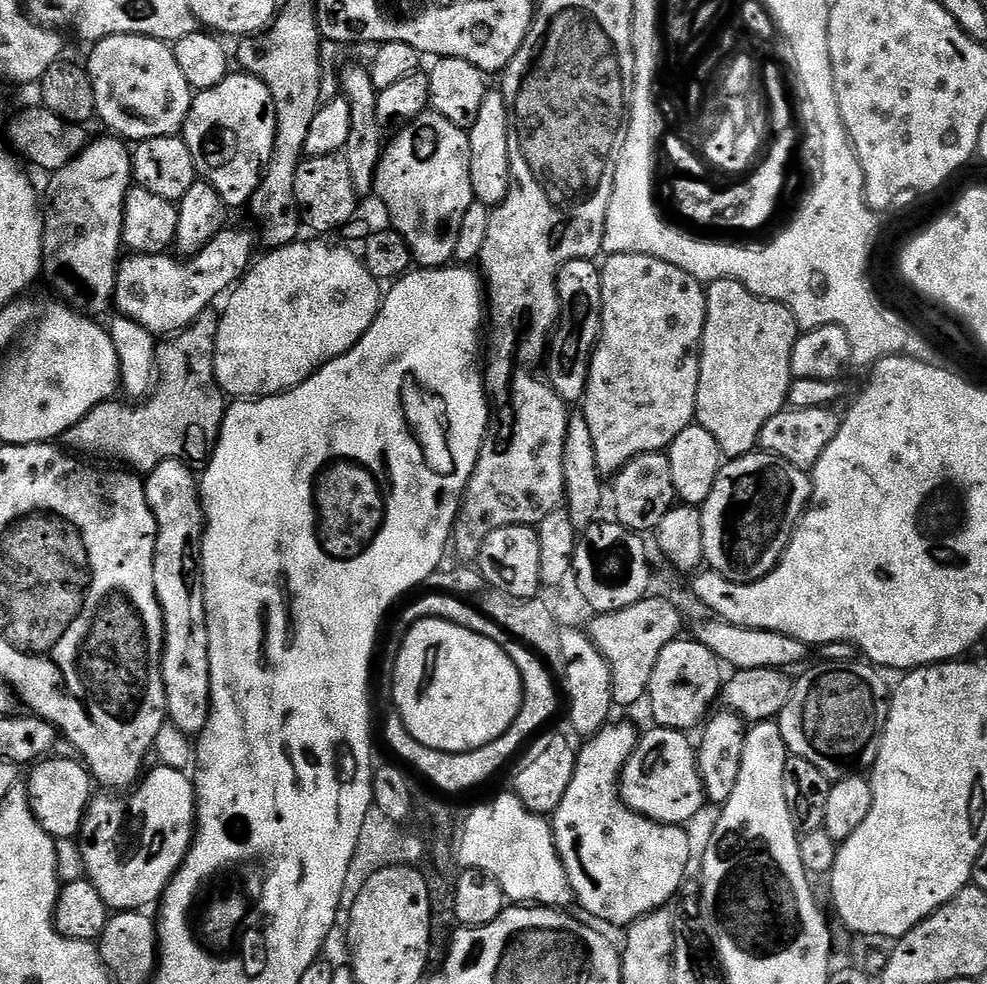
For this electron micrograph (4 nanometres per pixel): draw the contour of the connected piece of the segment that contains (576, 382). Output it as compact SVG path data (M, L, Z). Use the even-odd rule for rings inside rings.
M571 260L558 273L556 292L560 296L558 327L546 352L546 382L565 402L583 401L588 385L588 361L600 336L600 268L592 260Z

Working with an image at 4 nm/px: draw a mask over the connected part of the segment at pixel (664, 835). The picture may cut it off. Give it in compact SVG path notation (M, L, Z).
M615 722L605 724L595 736L585 739L584 749L581 747L576 753L574 778L570 778L562 803L550 817L552 837L556 839L556 849L575 903L580 903L593 916L593 921L605 920L621 926L633 924L638 918L671 905L672 895L679 890L692 860L692 840L683 827L647 820L626 807L620 797L620 773L636 749L637 739L638 732L630 725Z

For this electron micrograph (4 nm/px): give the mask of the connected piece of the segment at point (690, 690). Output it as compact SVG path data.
M695 638L684 639L671 640L664 647L662 654L658 654L658 662L654 662L654 674L650 674L646 705L656 719L653 721L662 728L689 730L695 724L703 725L722 687L722 665L713 652Z

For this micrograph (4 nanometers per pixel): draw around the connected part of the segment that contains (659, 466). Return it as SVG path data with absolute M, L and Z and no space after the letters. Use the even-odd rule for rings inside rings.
M647 452L635 456L626 467L615 473L613 484L610 484L610 504L616 507L615 523L624 528L631 528L637 534L651 533L662 522L662 518L677 503L674 490L674 478L670 478L670 462L664 452Z

